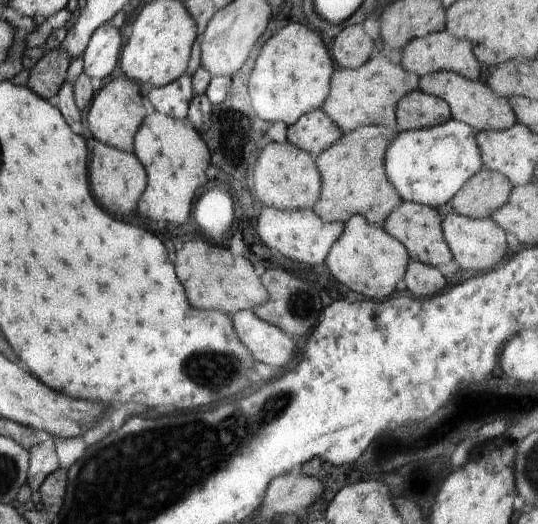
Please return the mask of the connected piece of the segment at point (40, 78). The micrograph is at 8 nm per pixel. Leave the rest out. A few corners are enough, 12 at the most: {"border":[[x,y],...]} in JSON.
{"border":[[61,47],[30,62],[27,87],[49,100],[72,58]]}

